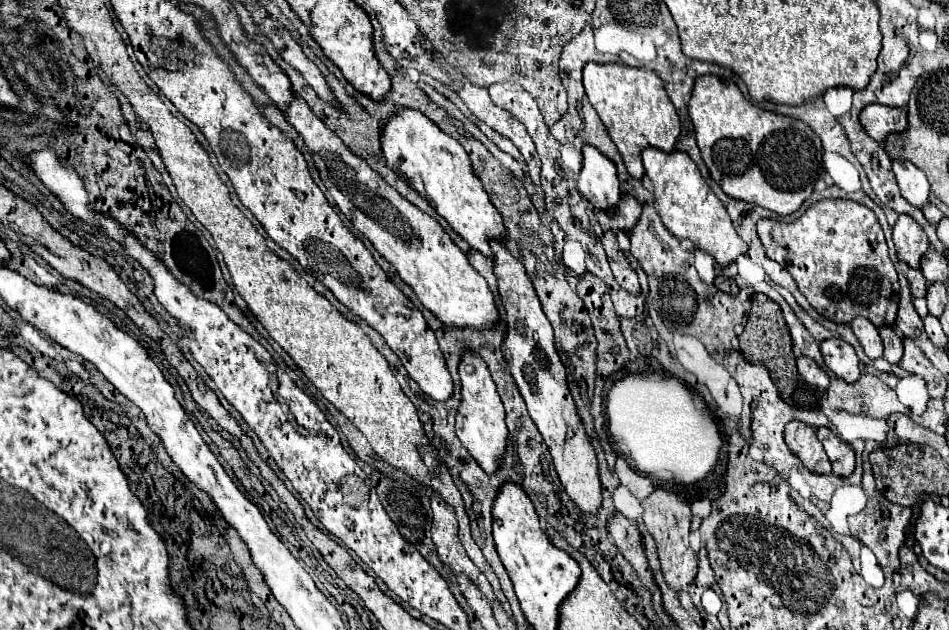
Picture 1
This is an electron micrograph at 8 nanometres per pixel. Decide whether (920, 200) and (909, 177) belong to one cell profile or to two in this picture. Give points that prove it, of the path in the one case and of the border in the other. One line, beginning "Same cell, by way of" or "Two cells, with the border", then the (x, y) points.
Same cell, by way of (913, 189)

